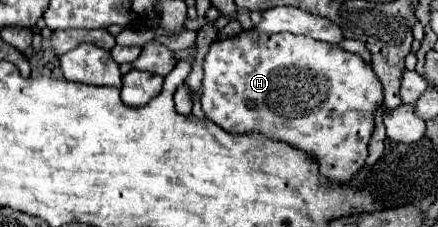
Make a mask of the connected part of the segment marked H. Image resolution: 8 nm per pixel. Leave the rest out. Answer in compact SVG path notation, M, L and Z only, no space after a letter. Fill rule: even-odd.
M242 31L224 41L214 41L204 57L202 79L202 111L210 121L232 135L260 133L266 139L282 141L298 151L308 153L330 185L346 185L364 167L368 141L374 131L374 109L382 103L382 85L372 67L358 55L308 37L276 33L260 35Z

